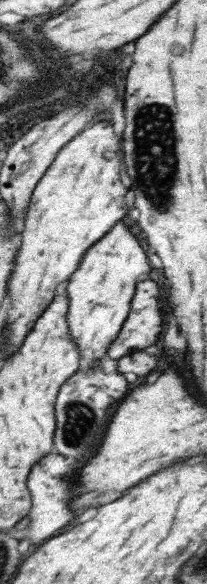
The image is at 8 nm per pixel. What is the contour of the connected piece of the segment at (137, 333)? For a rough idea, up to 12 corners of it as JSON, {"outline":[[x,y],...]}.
{"outline":[[139,283],[109,357],[148,350],[161,331],[159,287]]}

